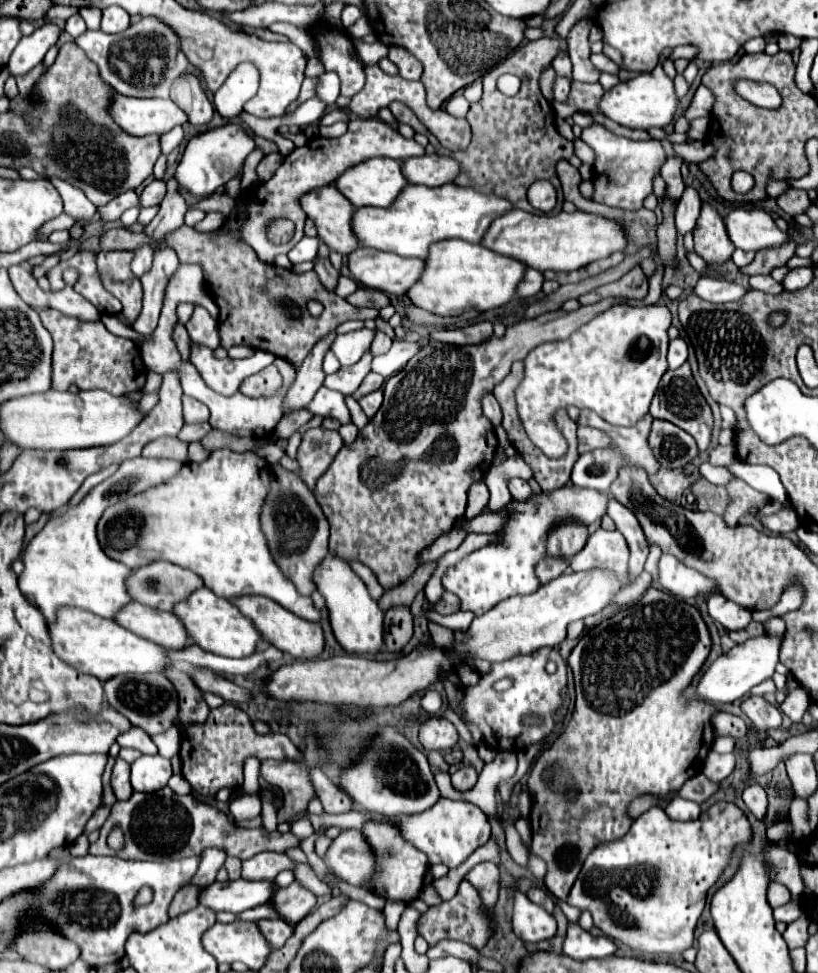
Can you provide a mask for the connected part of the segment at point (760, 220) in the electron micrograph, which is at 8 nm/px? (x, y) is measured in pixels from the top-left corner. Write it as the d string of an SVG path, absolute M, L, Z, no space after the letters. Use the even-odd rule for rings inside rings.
M735 209L725 217L729 239L745 251L761 251L781 247L791 241L787 231L781 231L771 215L763 209Z

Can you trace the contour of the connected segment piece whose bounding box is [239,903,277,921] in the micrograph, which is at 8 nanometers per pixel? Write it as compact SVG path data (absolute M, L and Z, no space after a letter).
M269 903L263 905L263 907L247 909L247 911L243 911L239 915L239 919L247 919L247 921L259 921L259 919L265 919L265 917L277 917L275 911L273 911L273 907L269 907Z

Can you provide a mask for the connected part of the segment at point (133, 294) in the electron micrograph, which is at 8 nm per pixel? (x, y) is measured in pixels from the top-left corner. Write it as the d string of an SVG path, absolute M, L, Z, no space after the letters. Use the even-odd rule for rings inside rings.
M99 251L97 255L97 269L101 281L109 293L113 293L121 305L123 315L129 325L137 321L137 313L141 311L143 291L137 277L133 277L129 263L133 255L131 251Z

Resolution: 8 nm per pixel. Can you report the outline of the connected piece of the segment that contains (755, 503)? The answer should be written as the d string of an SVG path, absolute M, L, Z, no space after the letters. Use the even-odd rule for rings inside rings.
M731 479L727 485L727 495L729 495L729 505L723 513L723 519L729 527L739 525L739 519L755 509L765 507L771 499L760 492L753 491L743 479Z

